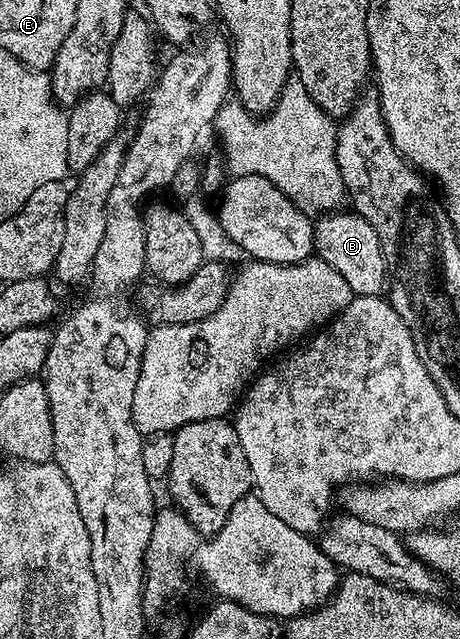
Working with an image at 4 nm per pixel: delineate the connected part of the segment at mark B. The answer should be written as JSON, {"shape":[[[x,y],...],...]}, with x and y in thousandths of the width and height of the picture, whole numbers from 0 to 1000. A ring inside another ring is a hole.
{"shape":[[[715,332],[693,336],[683,347],[683,387],[691,404],[726,419],[759,444],[767,462],[837,459],[848,440],[843,415],[830,394],[830,376],[822,376],[822,363],[772,332]]]}

